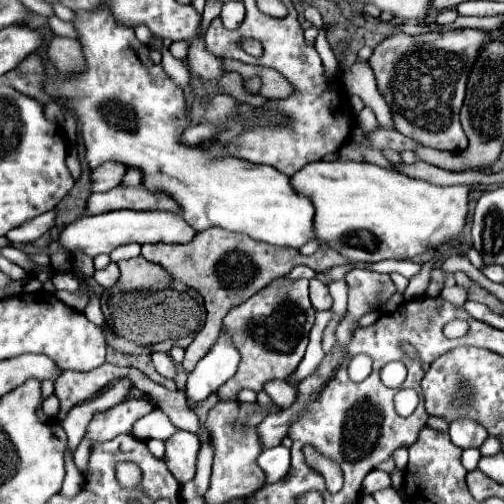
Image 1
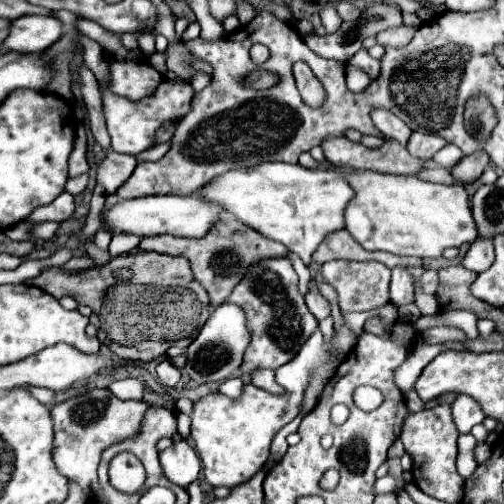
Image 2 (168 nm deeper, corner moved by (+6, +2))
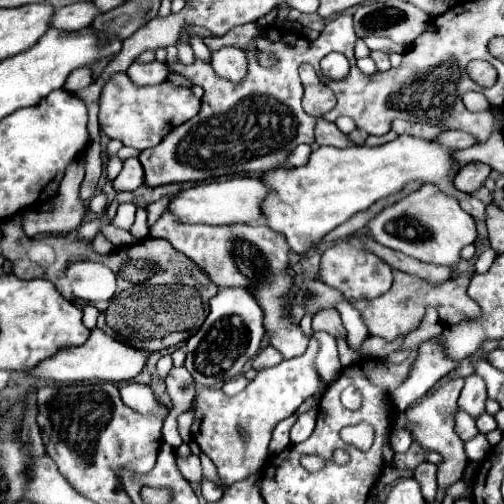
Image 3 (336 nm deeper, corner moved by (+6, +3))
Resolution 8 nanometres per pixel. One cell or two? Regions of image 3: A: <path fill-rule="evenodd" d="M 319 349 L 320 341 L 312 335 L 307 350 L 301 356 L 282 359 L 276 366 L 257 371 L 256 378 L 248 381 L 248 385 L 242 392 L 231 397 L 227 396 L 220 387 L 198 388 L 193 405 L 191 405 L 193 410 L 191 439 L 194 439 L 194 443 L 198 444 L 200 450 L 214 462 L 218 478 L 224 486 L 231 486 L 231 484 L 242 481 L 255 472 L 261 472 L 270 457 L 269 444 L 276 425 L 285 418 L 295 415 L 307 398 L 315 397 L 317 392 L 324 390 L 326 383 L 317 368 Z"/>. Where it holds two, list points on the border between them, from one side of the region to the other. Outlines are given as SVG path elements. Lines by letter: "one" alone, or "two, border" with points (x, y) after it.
A: one

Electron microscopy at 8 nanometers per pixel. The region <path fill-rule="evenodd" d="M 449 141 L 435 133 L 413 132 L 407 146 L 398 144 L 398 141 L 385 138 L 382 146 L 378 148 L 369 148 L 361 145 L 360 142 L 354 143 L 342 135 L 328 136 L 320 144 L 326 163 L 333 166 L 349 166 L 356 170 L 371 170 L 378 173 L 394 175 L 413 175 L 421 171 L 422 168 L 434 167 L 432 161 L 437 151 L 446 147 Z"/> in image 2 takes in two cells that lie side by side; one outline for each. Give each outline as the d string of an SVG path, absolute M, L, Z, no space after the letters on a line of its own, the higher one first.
M413 132L413 135L407 143L407 149L413 157L432 161L437 151L440 151L442 147L446 147L448 144L449 141L445 141L438 134Z
M342 135L328 136L320 144L326 163L333 166L349 166L356 170L371 170L378 173L394 174L394 175L413 175L421 171L422 168L434 167L431 160L422 160L413 157L407 146L398 144L398 141L385 138L382 146L378 148L369 148L361 145L360 142L354 143Z

